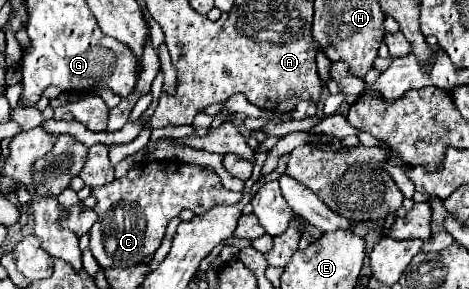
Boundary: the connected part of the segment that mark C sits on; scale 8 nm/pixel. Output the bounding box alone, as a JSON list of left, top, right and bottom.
[89,161,239,269]

